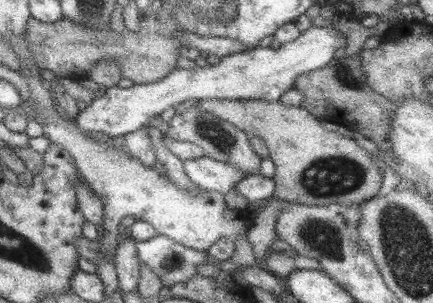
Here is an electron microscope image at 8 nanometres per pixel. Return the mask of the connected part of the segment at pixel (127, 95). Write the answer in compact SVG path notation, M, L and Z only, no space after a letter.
M312 25L300 33L297 39L283 43L277 49L257 45L222 56L214 65L195 65L188 69L175 67L167 76L152 83L132 84L130 88L118 88L116 85L107 87L105 94L92 100L82 112L78 112L74 120L85 132L123 137L127 132L148 125L152 116L187 100L255 99L273 102L293 88L297 76L324 67L333 59L333 52L337 48L346 46L347 38L339 30Z

